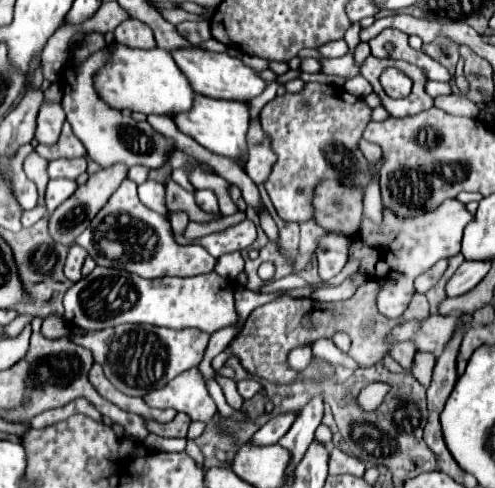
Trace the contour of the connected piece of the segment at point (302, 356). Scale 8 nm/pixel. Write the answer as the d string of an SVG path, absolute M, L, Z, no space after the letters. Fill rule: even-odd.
M307 345L291 349L291 355L287 355L287 363L295 371L305 371L309 365L309 359L311 359L311 347L307 347Z

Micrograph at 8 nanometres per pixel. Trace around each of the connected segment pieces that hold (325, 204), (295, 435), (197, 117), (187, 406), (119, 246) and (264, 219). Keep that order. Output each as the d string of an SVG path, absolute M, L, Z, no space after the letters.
M321 181L315 187L315 221L325 231L357 233L361 223L361 189L351 189L337 181Z
M317 395L311 397L311 401L297 411L291 429L279 439L279 445L283 445L293 453L293 465L301 461L305 451L313 443L313 435L321 423L321 417L323 417L323 397Z
M195 95L195 103L193 103L191 111L175 115L173 121L177 123L177 127L183 133L191 135L199 145L203 145L205 149L209 149L215 155L229 157L237 165L241 165L243 157L249 153L247 129L249 129L251 113L249 113L249 107L239 103L239 101L217 101L211 97Z
M189 369L169 381L165 387L147 393L145 403L157 409L173 407L175 411L187 413L193 421L205 423L217 413L217 405L209 397L199 369Z
M125 179L121 187L111 195L107 205L91 219L87 229L75 239L97 265L117 267L129 273L135 273L145 279L155 277L193 277L209 273L215 267L215 259L205 251L205 247L191 243L181 245L175 241L171 223L167 217L145 207L137 197L137 185L131 179Z
M263 213L263 215L261 215L261 227L263 227L265 235L269 237L269 241L273 241L273 243L279 241L279 229L277 229L277 225L275 225L275 221L271 219L269 213Z

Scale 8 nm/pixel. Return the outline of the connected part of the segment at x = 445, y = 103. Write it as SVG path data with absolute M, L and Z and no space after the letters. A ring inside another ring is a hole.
M457 93L435 97L435 107L443 109L451 115L463 115L463 117L477 117L477 113L479 113L479 107L473 101L469 101L463 95L457 95Z

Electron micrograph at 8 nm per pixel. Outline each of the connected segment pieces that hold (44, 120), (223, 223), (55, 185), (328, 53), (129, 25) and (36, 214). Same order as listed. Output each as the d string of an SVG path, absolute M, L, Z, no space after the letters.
M55 103L41 105L39 117L37 117L37 131L35 131L37 141L43 145L55 145L59 141L63 121L65 121L65 113L61 105L55 105Z
M238 211L232 216L224 216L215 219L215 221L209 221L209 223L189 223L187 229L185 229L185 239L187 241L197 241L197 239L201 239L205 235L219 233L219 231L223 231L223 229L227 229L227 227L231 227L243 221L245 218L246 213Z
M51 179L47 185L45 201L47 201L47 211L53 213L65 199L69 199L77 189L77 183L71 179Z
M343 39L333 41L333 43L327 43L327 47L323 45L323 47L319 49L319 53L321 53L323 57L341 57L341 55L345 55L347 51L349 51L349 47L347 47L347 43L345 43Z
M139 19L123 21L119 29L115 29L113 35L117 43L123 43L127 47L135 47L135 49L155 49L157 47L153 31Z
M35 207L35 209L31 209L31 211L23 211L23 219L21 219L23 227L31 227L31 225L37 223L45 213L47 213L47 211L45 211L43 207Z

